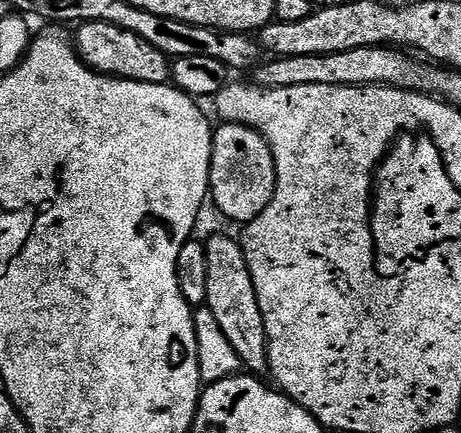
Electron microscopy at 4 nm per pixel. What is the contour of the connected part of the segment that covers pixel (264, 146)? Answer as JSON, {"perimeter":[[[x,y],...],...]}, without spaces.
{"perimeter":[[[221,124],[212,135],[212,170],[208,187],[210,190],[211,204],[216,204],[216,209],[224,217],[229,217],[232,221],[247,223],[253,221],[274,199],[274,187],[276,186],[276,168],[270,147],[258,131],[254,131],[245,125]]]}

